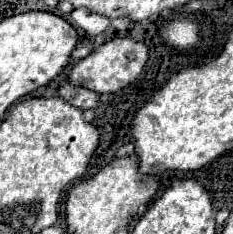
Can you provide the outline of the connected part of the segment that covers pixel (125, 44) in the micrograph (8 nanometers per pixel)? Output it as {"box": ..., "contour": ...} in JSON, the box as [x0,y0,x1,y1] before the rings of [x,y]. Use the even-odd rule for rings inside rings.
{"box":[69,38,149,92],"contour":[[[113,38],[113,40],[107,40],[105,44],[101,44],[87,58],[79,60],[73,66],[69,80],[75,86],[83,86],[83,88],[89,88],[89,90],[117,92],[117,90],[129,86],[143,72],[147,60],[149,60],[149,48],[143,42],[137,42],[137,40],[131,40],[131,38]]]}

